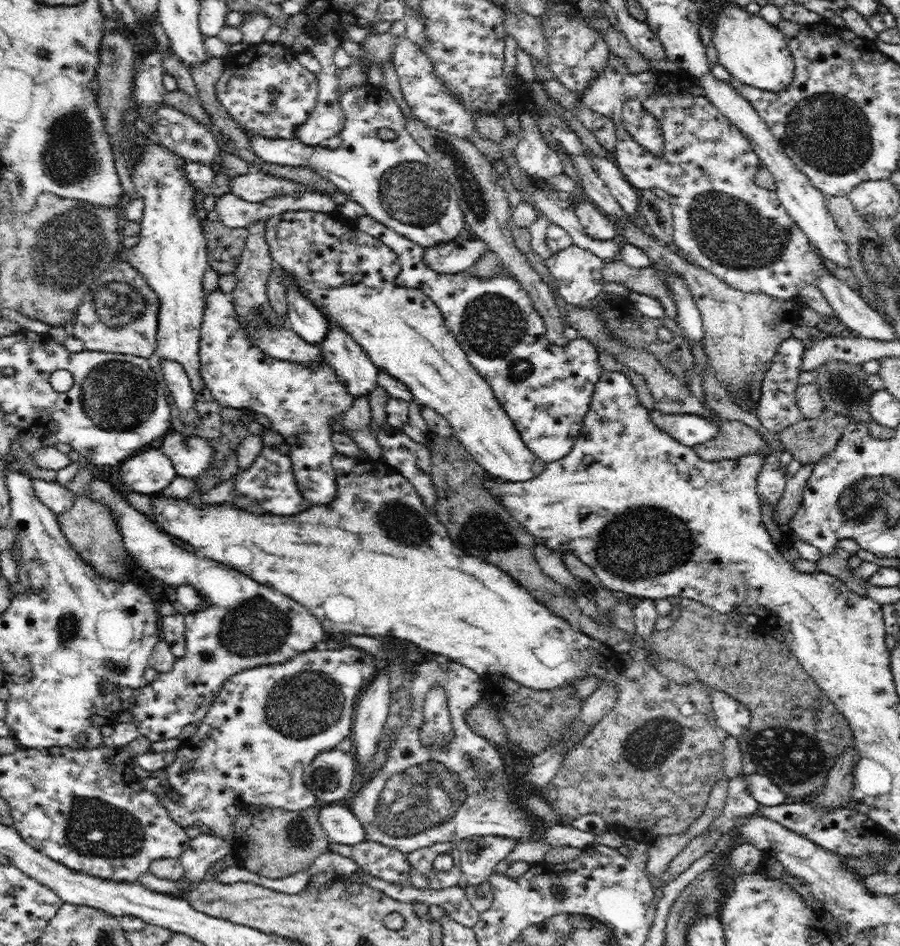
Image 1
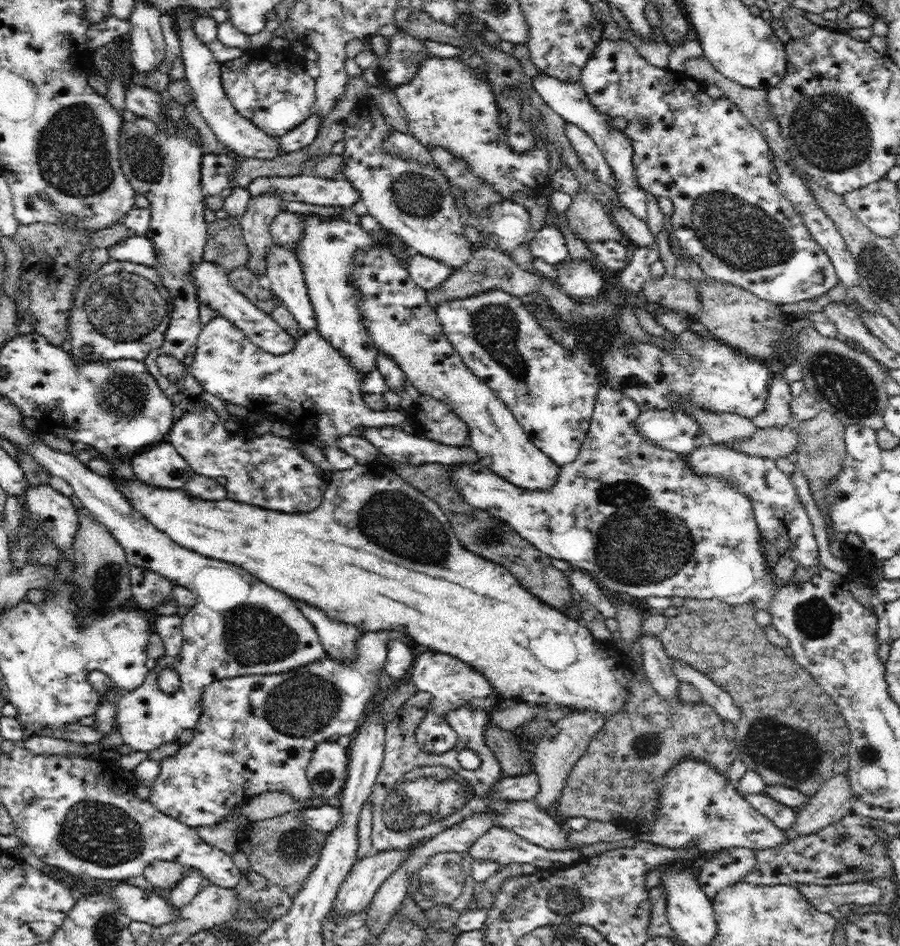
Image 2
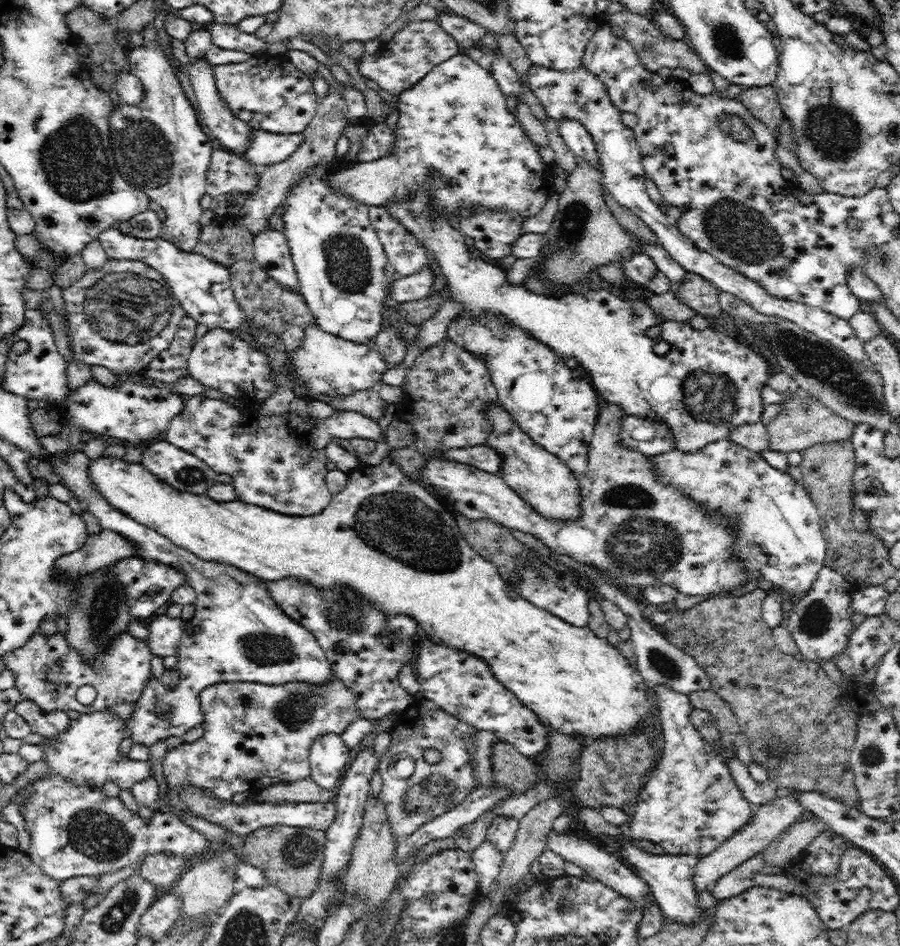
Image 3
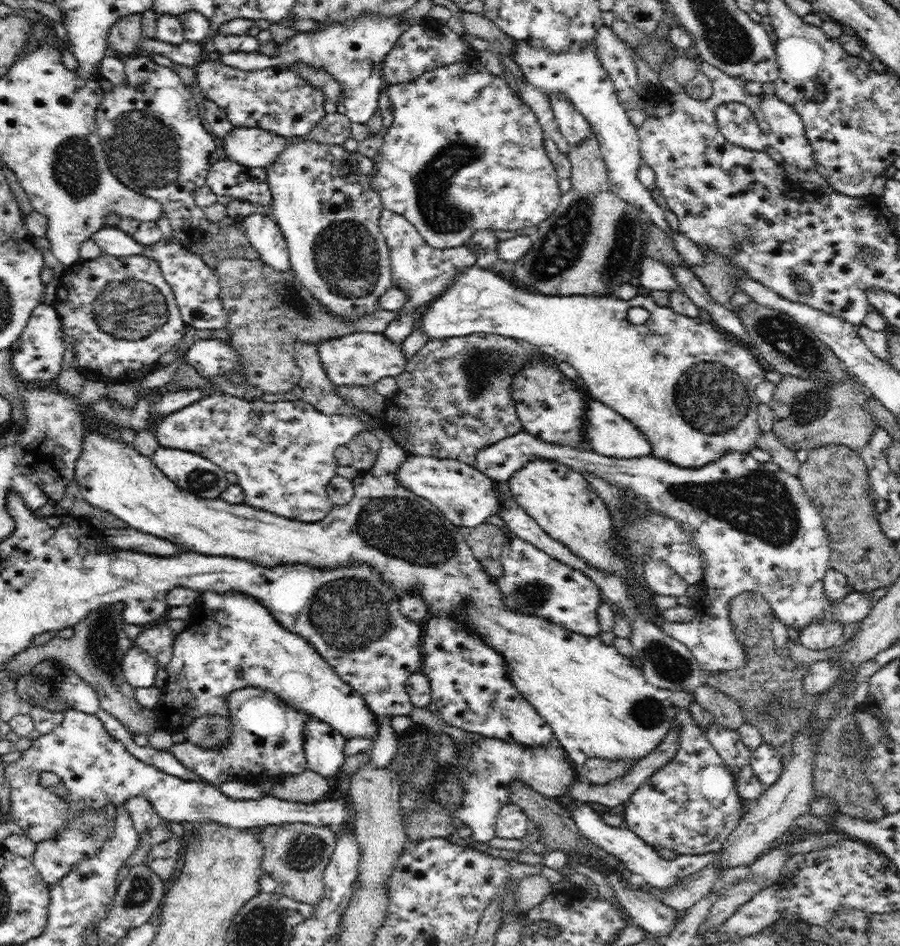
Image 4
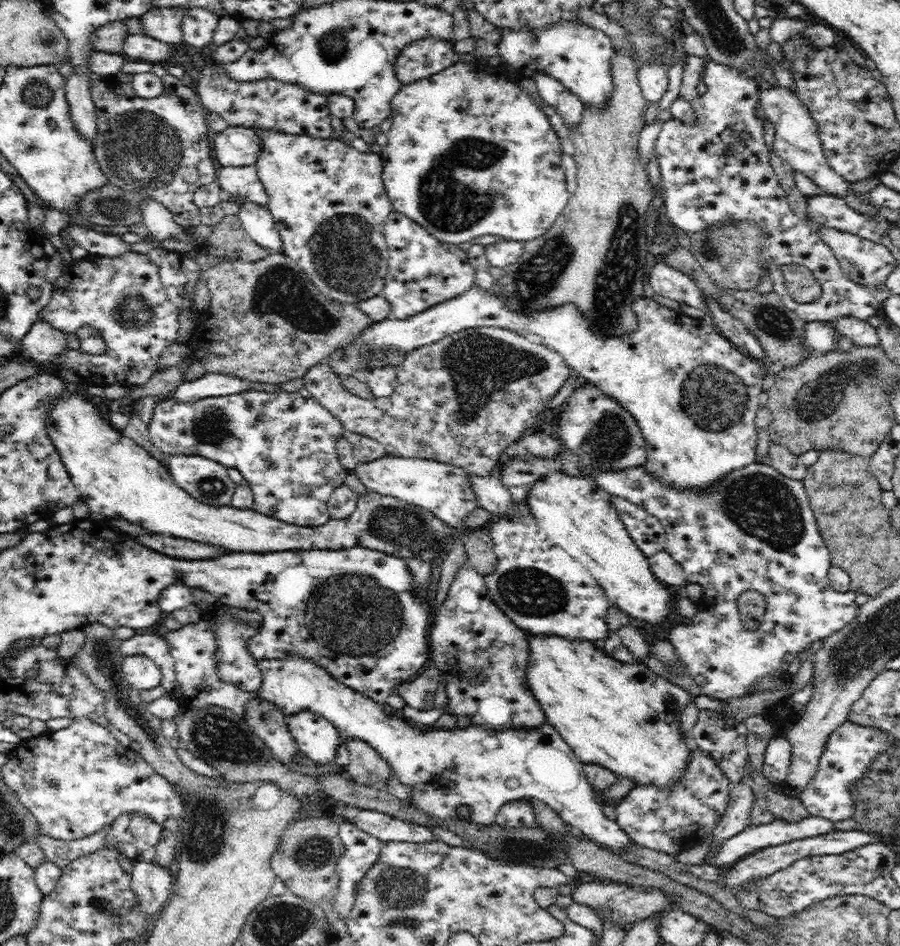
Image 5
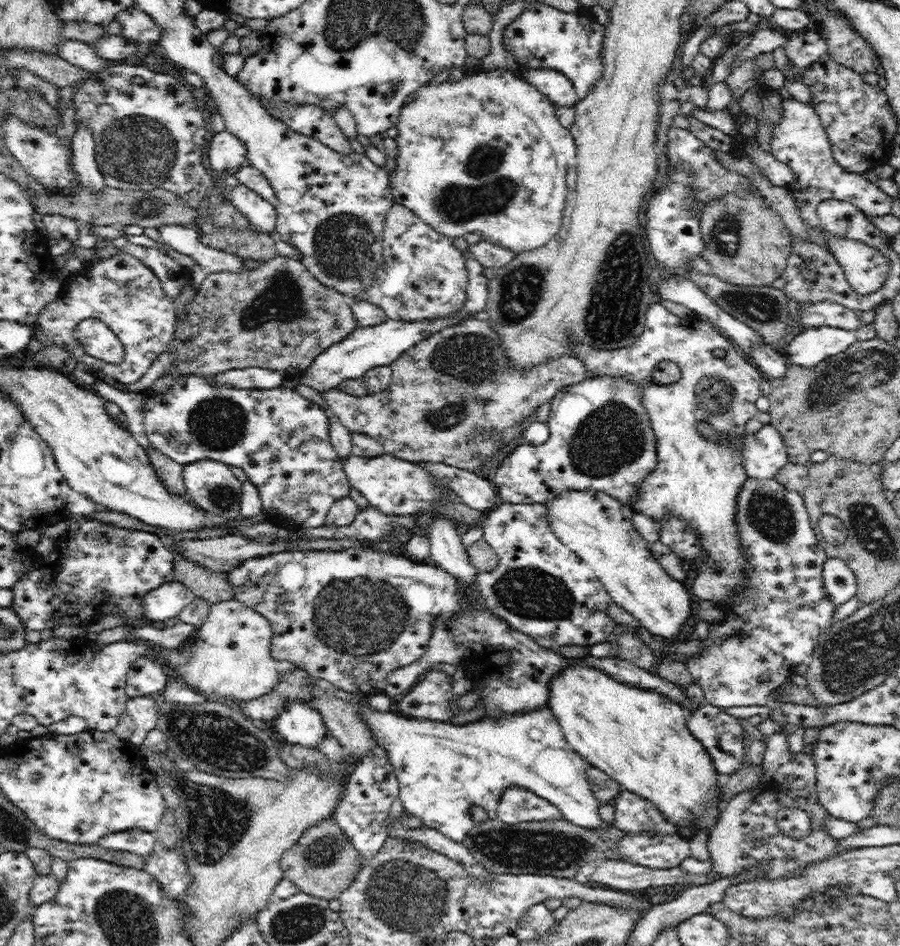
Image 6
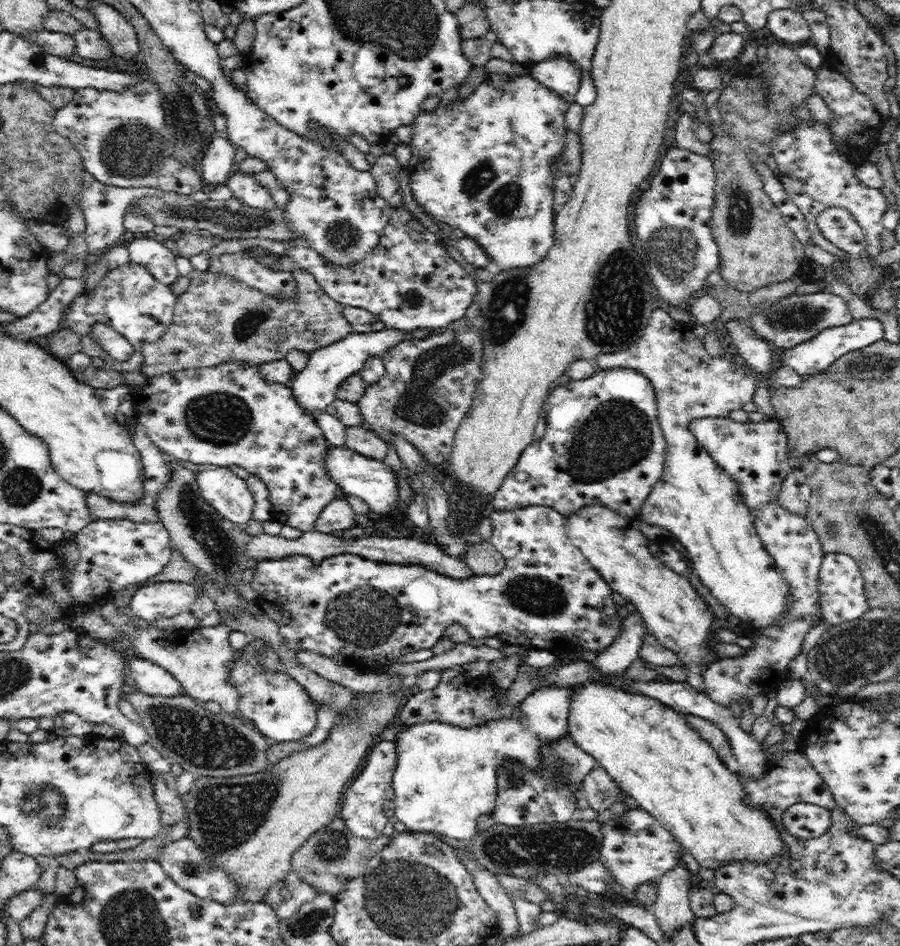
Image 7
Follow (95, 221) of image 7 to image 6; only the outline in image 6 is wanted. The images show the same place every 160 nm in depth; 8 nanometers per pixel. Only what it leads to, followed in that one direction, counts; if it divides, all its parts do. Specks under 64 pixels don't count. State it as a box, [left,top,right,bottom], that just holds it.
[71,118,105,192]

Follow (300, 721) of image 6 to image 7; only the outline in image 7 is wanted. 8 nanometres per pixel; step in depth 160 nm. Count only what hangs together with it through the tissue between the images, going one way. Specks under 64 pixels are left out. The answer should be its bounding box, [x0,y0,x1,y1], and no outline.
[228,646,318,742]

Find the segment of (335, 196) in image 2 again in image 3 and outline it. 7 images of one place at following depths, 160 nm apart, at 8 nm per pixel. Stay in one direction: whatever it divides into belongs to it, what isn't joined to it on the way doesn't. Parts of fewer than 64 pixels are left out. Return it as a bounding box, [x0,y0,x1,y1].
[326,53,554,225]

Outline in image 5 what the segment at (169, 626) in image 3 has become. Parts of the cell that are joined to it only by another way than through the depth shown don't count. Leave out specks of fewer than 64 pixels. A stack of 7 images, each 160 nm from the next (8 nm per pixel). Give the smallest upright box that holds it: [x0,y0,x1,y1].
[118,629,178,698]

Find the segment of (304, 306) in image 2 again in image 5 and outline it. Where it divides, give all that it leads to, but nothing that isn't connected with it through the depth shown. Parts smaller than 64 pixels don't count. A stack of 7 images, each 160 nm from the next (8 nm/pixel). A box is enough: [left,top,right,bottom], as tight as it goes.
[237,200,283,252]

